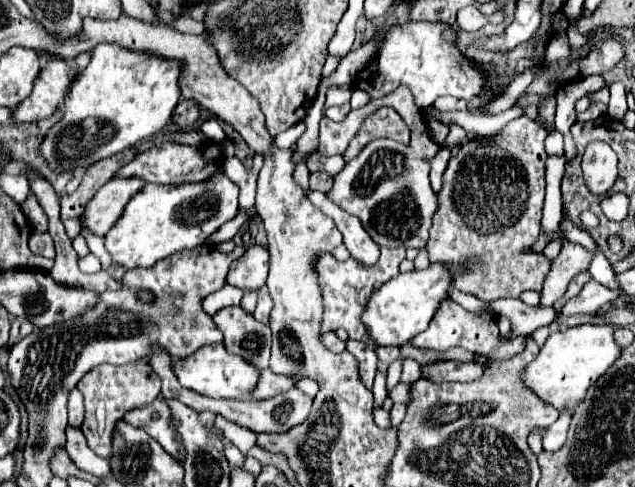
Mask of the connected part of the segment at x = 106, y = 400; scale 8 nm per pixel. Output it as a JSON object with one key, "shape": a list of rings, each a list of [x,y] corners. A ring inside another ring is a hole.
{"shape":[[[134,362],[124,366],[96,366],[78,382],[78,390],[84,394],[86,418],[82,424],[82,432],[88,440],[88,448],[94,450],[102,458],[112,458],[112,440],[114,428],[122,420],[128,410],[142,408],[152,404],[160,396],[160,378],[146,362]]]}

